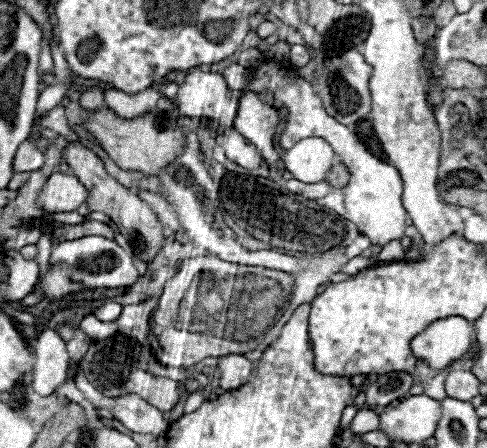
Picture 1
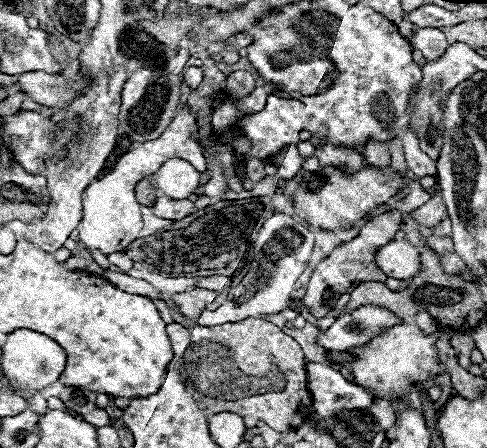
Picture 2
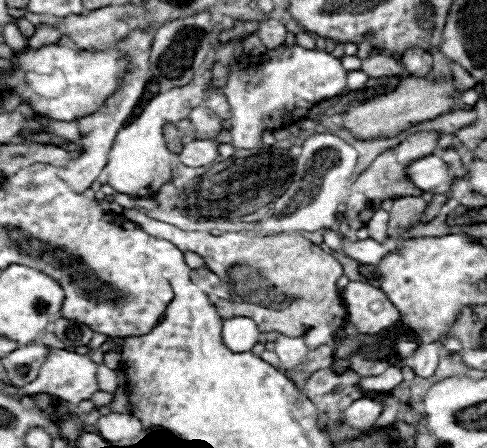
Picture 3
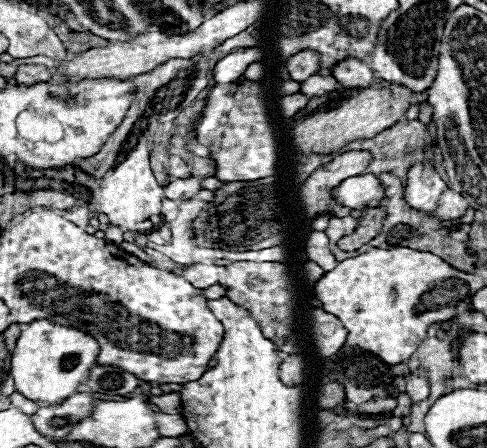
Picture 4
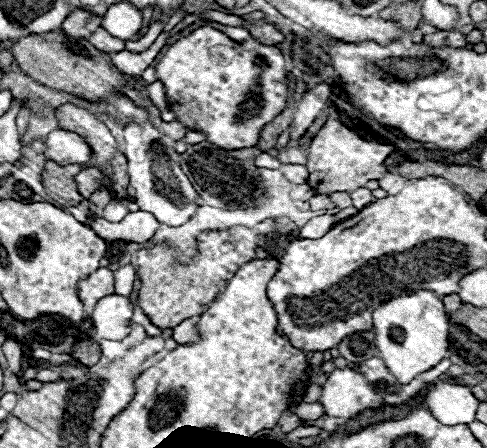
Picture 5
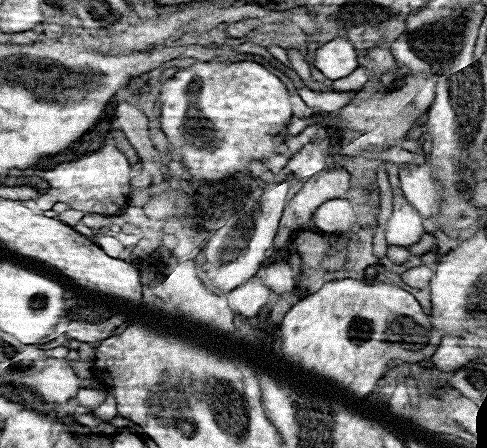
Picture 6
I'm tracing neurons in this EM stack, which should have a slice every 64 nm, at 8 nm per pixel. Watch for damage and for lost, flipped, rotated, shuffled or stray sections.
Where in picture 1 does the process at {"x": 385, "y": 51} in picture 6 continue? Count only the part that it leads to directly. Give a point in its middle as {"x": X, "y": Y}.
{"x": 94, "y": 100}

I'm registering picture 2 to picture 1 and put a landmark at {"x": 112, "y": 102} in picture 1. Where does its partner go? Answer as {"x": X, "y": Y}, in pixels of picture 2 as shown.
{"x": 361, "y": 167}

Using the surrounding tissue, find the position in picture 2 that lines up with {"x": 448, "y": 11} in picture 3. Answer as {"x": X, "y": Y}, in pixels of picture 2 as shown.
{"x": 403, "y": 93}

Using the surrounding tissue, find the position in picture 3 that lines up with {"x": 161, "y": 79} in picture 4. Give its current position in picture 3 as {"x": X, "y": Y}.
{"x": 166, "y": 43}

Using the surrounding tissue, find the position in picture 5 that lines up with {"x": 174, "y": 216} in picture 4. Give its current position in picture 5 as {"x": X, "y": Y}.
{"x": 295, "y": 181}

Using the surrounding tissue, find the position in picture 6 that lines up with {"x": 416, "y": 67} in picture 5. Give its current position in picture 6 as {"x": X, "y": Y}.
{"x": 35, "y": 77}

